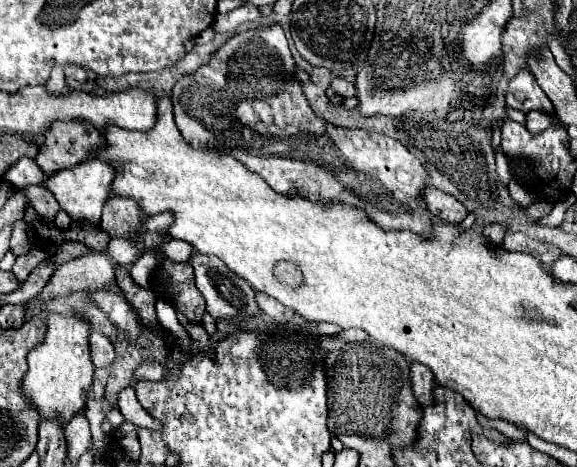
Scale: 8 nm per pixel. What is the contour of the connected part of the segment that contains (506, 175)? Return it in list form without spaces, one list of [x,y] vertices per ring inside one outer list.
[[[499,147],[496,152],[496,167],[499,178],[501,179],[501,183],[503,183],[503,185],[508,185],[513,176],[510,173],[508,160],[501,147]]]

